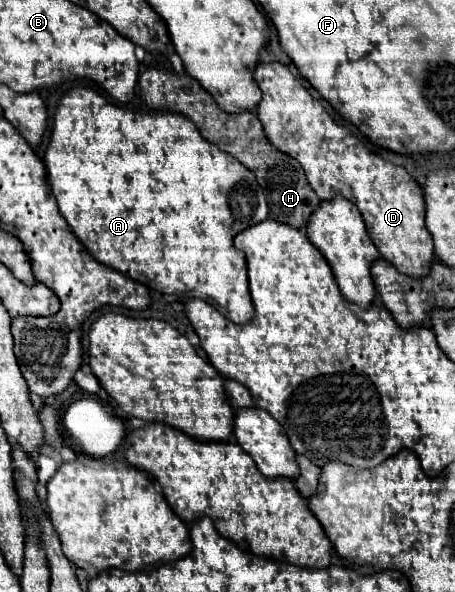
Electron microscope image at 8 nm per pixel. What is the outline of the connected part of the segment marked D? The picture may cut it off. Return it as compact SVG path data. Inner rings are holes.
M259 62L253 78L263 92L263 98L257 104L257 116L269 142L303 166L319 200L329 200L337 194L343 194L343 198L357 204L379 254L395 264L399 272L421 278L435 258L433 240L425 226L425 202L421 186L407 174L403 166L387 162L379 154L371 152L345 126L337 124L285 64Z

